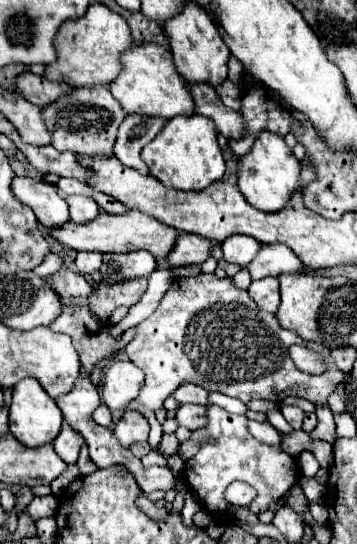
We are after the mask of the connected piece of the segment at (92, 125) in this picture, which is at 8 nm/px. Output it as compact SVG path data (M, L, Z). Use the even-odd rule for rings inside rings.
M75 87L71 93L61 95L57 101L43 107L43 123L51 133L51 145L57 151L73 151L85 155L111 155L115 145L115 133L127 113L115 101L109 87Z

